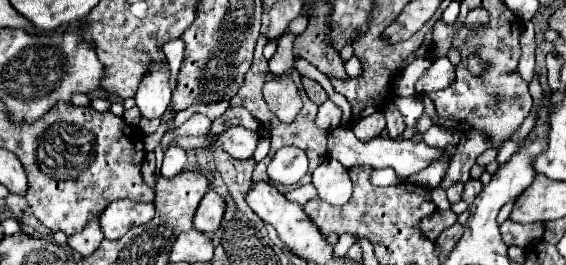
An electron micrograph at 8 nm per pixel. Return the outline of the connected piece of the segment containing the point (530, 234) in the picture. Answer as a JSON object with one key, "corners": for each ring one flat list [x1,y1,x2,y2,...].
{"corners":[[505,220,501,224,501,236,503,236,503,242,507,246,515,244,515,246,529,246,537,240,541,240,543,236,543,230,545,230,545,224,515,224,511,220]]}

